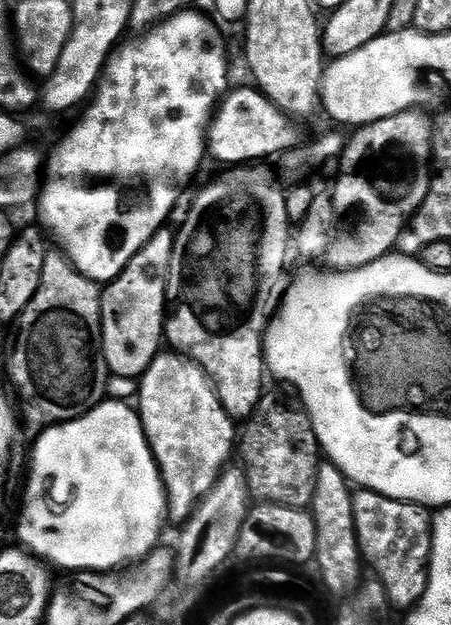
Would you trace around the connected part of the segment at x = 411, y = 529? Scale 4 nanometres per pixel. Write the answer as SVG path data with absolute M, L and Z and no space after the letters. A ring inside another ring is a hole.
M357 490L354 501L356 536L360 553L372 562L375 578L384 586L393 608L411 609L426 593L428 562L432 560L432 520L429 508L386 497L377 491Z

